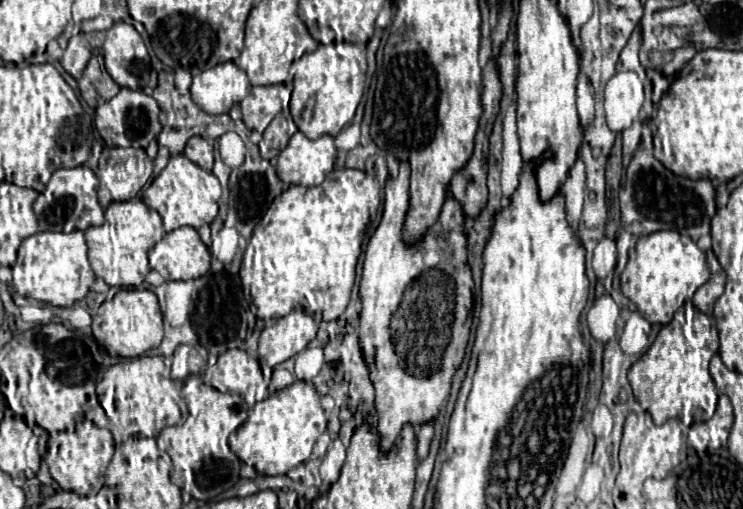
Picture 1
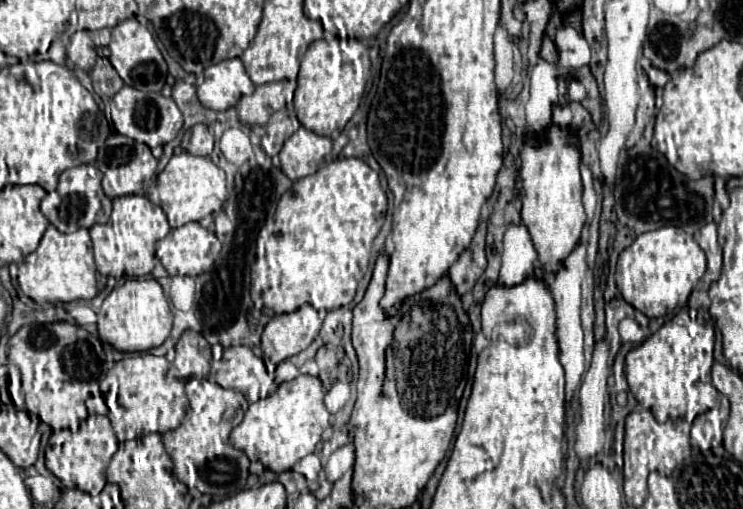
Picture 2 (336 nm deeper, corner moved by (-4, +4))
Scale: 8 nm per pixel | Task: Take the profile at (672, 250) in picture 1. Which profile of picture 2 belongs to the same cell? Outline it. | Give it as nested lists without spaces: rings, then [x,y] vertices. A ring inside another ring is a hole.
[[[663,226],[640,234],[632,246],[620,254],[616,284],[626,302],[644,312],[648,318],[656,318],[672,312],[678,306],[684,306],[694,284],[704,276],[704,272],[706,256],[696,244],[694,236],[686,234],[682,228]]]

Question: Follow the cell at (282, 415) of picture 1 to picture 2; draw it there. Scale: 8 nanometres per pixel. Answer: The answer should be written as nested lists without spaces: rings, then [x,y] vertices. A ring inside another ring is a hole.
[[[300,374],[290,382],[282,382],[272,396],[250,404],[244,420],[232,430],[229,442],[234,448],[244,450],[252,462],[256,456],[264,468],[272,472],[286,472],[300,458],[316,450],[316,444],[322,440],[322,434],[328,426],[330,412],[324,406],[322,382],[314,376]]]

